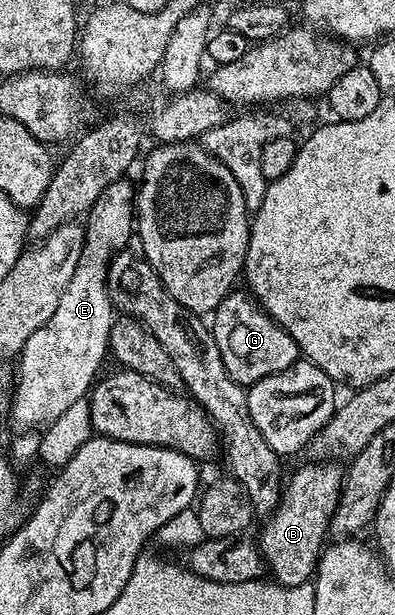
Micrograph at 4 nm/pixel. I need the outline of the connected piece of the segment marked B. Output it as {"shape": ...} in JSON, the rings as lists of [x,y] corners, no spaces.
{"shape":[[[307,461],[306,464],[293,476],[288,476],[284,484],[281,504],[273,511],[273,514],[264,520],[265,528],[259,536],[260,552],[267,564],[267,571],[276,582],[285,587],[294,587],[310,582],[317,570],[317,561],[321,558],[322,551],[327,546],[327,538],[330,534],[329,526],[333,520],[333,514],[337,508],[337,502],[341,496],[341,484],[343,482],[343,467],[337,461]]]}

